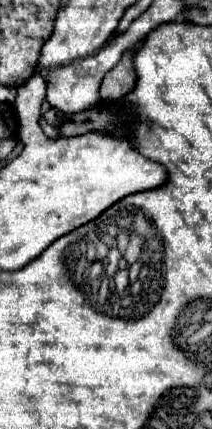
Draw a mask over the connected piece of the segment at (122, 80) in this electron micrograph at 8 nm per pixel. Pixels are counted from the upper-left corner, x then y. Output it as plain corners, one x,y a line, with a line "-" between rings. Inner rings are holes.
127,50
123,54
123,58
119,60
119,64
109,70
101,82
101,96
111,98
123,98
131,92
131,88
135,88
135,64
133,64
133,50

